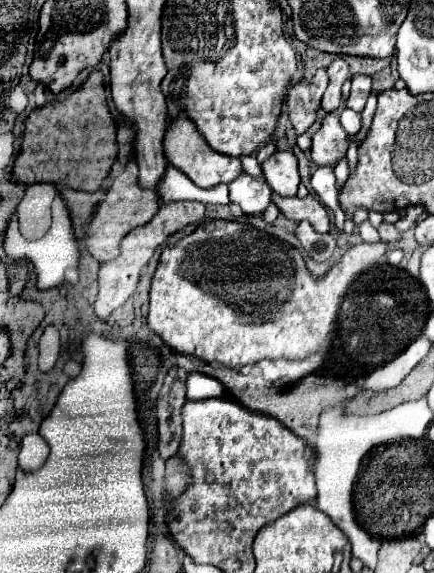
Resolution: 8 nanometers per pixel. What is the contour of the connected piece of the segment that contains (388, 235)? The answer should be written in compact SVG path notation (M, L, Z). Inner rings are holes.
M384 222L384 224L378 228L378 232L380 232L380 238L382 238L386 244L396 244L396 242L400 240L400 234L396 232L394 224Z

